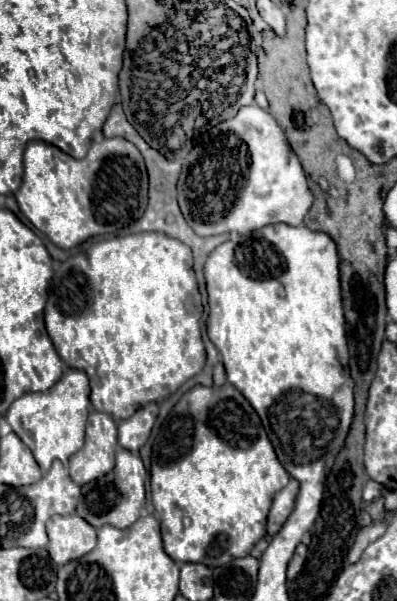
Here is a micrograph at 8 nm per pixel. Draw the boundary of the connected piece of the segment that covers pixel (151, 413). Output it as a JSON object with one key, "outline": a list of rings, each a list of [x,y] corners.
{"outline":[[[151,402],[141,410],[137,410],[131,418],[123,420],[119,424],[119,444],[133,454],[139,452],[139,448],[147,442],[151,434],[155,418],[157,418],[157,404]]]}

